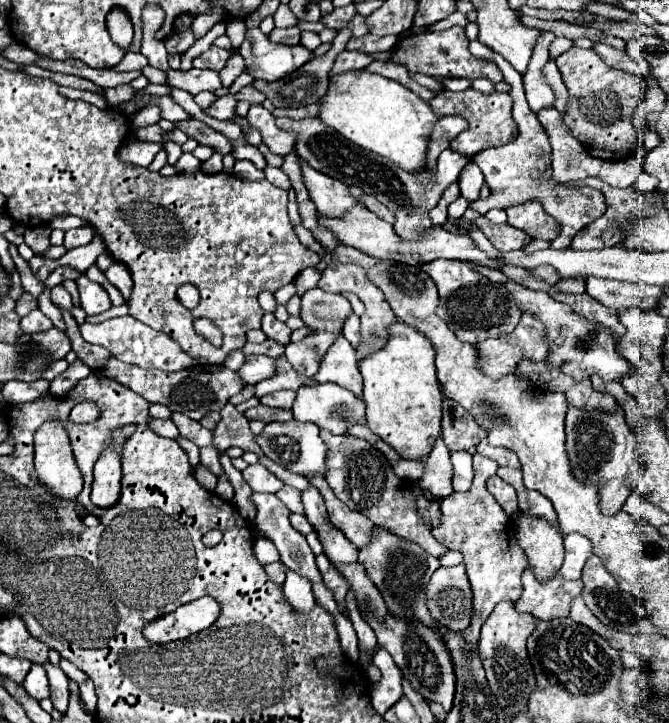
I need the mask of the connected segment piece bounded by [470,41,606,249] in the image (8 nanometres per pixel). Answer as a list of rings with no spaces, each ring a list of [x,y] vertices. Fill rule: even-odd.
[[[472,41],[470,51],[476,57],[490,59],[500,67],[500,71],[504,75],[504,81],[512,85],[512,89],[510,89],[510,97],[514,101],[512,117],[520,125],[520,135],[514,141],[510,141],[508,145],[496,147],[496,149],[480,151],[476,157],[472,157],[472,161],[482,169],[484,177],[488,177],[488,185],[492,189],[492,195],[488,199],[478,199],[478,201],[470,203],[470,209],[478,211],[480,215],[486,215],[494,207],[506,209],[508,205],[514,205],[514,203],[518,205],[518,203],[524,203],[524,201],[530,201],[530,199],[538,199],[538,201],[542,201],[546,213],[550,213],[562,225],[560,235],[550,243],[552,249],[568,249],[570,243],[572,243],[572,237],[580,229],[584,229],[586,225],[594,223],[598,217],[604,215],[606,199],[604,199],[602,191],[592,189],[592,187],[568,187],[568,185],[556,183],[554,179],[542,181],[544,171],[550,169],[550,163],[552,163],[550,141],[548,141],[548,135],[544,133],[540,121],[536,119],[536,115],[528,107],[528,101],[524,97],[524,87],[522,87],[522,75],[504,57],[500,57],[496,51],[484,47],[484,43],[480,43],[480,41]]]

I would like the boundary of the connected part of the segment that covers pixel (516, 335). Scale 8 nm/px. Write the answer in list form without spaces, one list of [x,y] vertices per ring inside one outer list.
[[[522,315],[520,319],[520,325],[512,331],[510,339],[508,337],[500,337],[500,339],[486,339],[482,343],[476,343],[474,345],[476,351],[478,351],[478,369],[492,377],[492,379],[502,379],[510,373],[516,371],[518,363],[522,359],[530,359],[530,361],[544,361],[546,355],[548,355],[548,343],[544,341],[544,325],[532,317],[532,315]]]

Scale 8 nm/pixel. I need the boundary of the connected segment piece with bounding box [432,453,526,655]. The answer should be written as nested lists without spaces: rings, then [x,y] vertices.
[[[474,455],[474,483],[466,493],[452,493],[442,499],[442,525],[432,529],[436,541],[440,541],[446,549],[460,551],[464,555],[466,575],[472,587],[472,621],[470,627],[462,631],[464,641],[470,645],[470,653],[478,655],[478,635],[480,627],[492,613],[492,609],[500,601],[516,603],[516,597],[522,595],[522,573],[526,569],[524,553],[520,553],[520,545],[516,545],[514,531],[510,527],[510,519],[504,509],[496,503],[496,499],[488,493],[486,481],[496,473],[496,461]]]

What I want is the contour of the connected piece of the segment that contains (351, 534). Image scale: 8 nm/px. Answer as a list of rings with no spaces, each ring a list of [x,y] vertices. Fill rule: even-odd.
[[[310,473],[306,475],[306,479],[310,481],[312,487],[316,487],[320,493],[326,493],[326,509],[330,515],[330,521],[334,523],[334,527],[338,527],[346,539],[356,545],[358,549],[362,549],[368,541],[370,541],[370,529],[372,529],[372,521],[368,517],[364,517],[362,513],[356,513],[352,509],[348,509],[328,487],[328,483],[324,481],[324,477],[320,477],[318,473]]]

